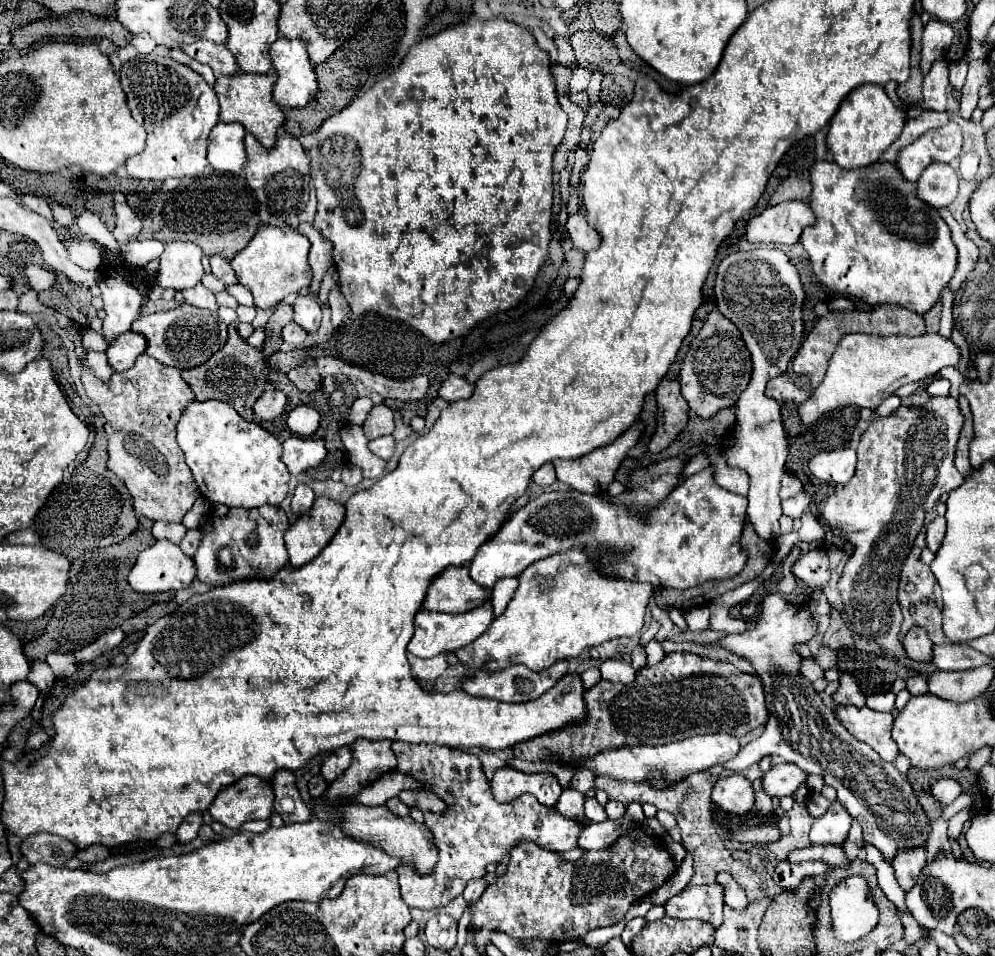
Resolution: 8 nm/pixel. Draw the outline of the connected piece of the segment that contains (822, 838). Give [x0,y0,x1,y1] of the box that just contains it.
[810,801,852,845]

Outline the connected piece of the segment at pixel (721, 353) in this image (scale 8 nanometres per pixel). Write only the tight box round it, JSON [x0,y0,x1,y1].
[678,309,752,419]

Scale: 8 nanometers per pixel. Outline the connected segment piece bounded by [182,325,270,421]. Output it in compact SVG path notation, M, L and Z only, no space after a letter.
M228 325L228 341L226 345L214 353L204 365L196 369L182 371L182 379L190 385L192 393L196 395L196 401L208 401L208 399L220 399L230 403L246 421L252 419L254 411L252 405L264 391L264 385L268 383L270 365L266 357L262 355L260 347L252 347L246 343L246 339L240 337L236 325Z

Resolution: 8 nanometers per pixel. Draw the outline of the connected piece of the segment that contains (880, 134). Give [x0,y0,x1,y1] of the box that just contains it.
[826,85,908,169]

